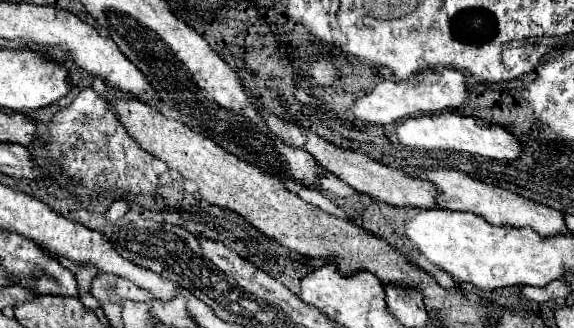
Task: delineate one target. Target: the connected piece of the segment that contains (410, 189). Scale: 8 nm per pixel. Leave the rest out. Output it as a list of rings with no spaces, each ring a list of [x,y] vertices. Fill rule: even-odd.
[[[258,107],[260,115],[264,117],[266,125],[284,141],[284,143],[290,143],[294,147],[300,147],[304,151],[308,151],[316,161],[318,165],[322,165],[324,169],[332,171],[334,175],[338,175],[342,181],[346,181],[352,189],[356,189],[358,193],[366,193],[370,195],[372,199],[378,199],[378,201],[384,201],[384,203],[390,203],[390,205],[396,205],[396,207],[404,207],[404,205],[410,205],[410,207],[420,207],[420,209],[430,209],[436,205],[436,187],[424,179],[414,179],[406,173],[402,173],[400,169],[392,169],[392,167],[386,167],[382,165],[380,161],[368,157],[366,153],[360,153],[360,151],[352,151],[352,149],[340,149],[336,147],[334,143],[322,139],[320,135],[308,131],[308,129],[302,129],[298,127],[296,123],[290,123],[282,117],[278,117],[276,113],[268,113],[264,107]]]

